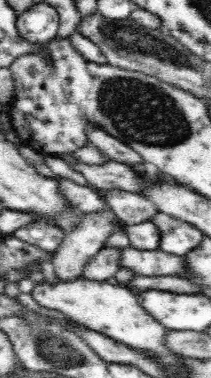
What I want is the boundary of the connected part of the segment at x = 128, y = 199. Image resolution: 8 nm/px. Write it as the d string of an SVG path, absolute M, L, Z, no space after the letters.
M95 188L95 191L98 191L104 204L113 209L125 225L145 222L157 211L147 199L135 192L116 188Z

